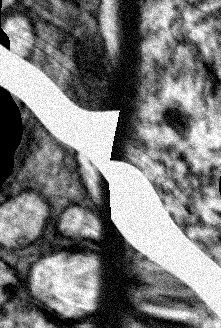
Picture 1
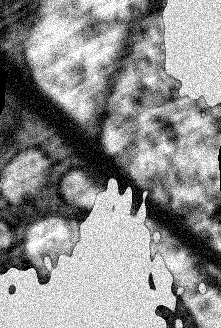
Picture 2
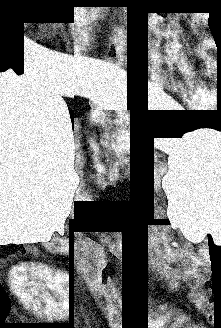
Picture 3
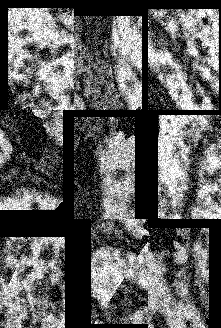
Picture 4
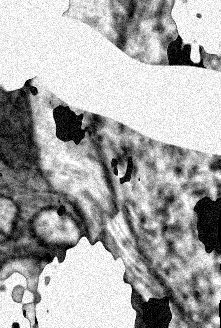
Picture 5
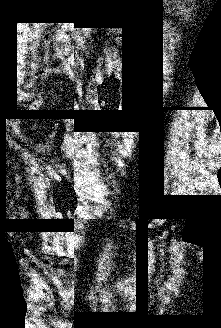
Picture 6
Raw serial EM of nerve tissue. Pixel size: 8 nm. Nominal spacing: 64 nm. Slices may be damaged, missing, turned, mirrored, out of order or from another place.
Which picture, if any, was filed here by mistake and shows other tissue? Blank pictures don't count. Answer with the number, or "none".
6

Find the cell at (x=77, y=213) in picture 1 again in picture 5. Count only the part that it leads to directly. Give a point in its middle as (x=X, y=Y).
(x=54, y=226)

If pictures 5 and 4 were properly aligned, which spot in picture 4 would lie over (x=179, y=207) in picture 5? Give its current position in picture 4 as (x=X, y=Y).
(x=56, y=69)

